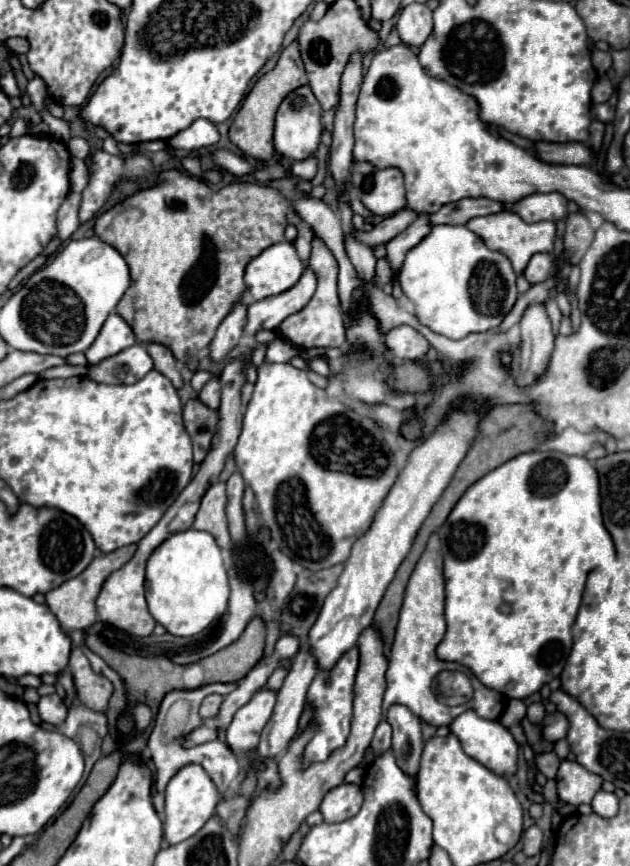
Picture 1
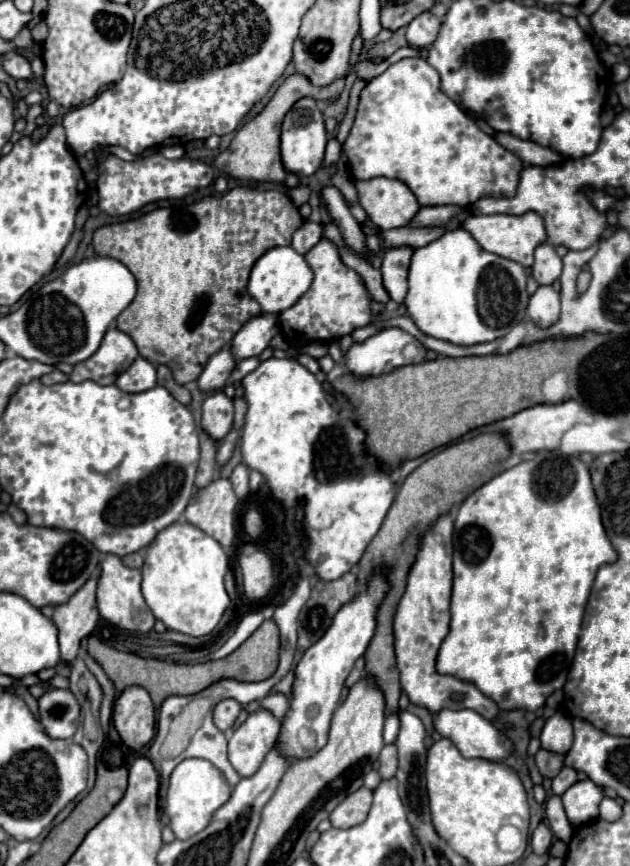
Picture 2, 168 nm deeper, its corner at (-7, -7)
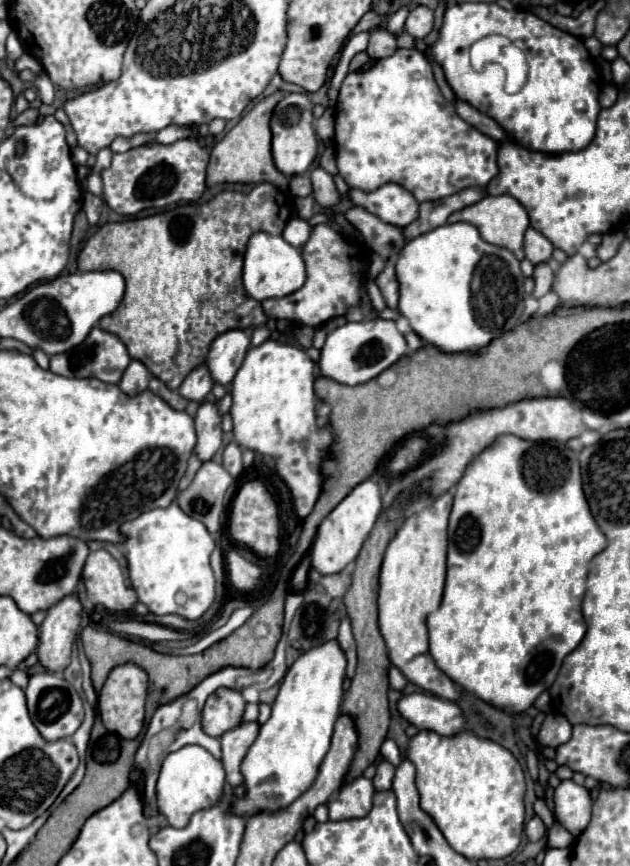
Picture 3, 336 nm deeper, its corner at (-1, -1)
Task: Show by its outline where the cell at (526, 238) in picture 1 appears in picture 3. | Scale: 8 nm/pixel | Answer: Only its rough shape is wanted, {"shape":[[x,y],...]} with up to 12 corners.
{"shape":[[486,195],[448,217],[524,259],[530,219],[510,195]]}

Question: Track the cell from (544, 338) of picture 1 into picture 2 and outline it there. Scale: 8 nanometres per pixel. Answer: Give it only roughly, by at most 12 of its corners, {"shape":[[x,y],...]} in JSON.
{"shape":[[538,287],[528,317],[540,329],[560,319],[560,295]]}

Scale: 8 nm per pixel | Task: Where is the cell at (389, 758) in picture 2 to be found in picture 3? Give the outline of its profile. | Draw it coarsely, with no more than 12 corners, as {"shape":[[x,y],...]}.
{"shape":[[388,761],[376,767],[376,791],[392,789],[394,767]]}

